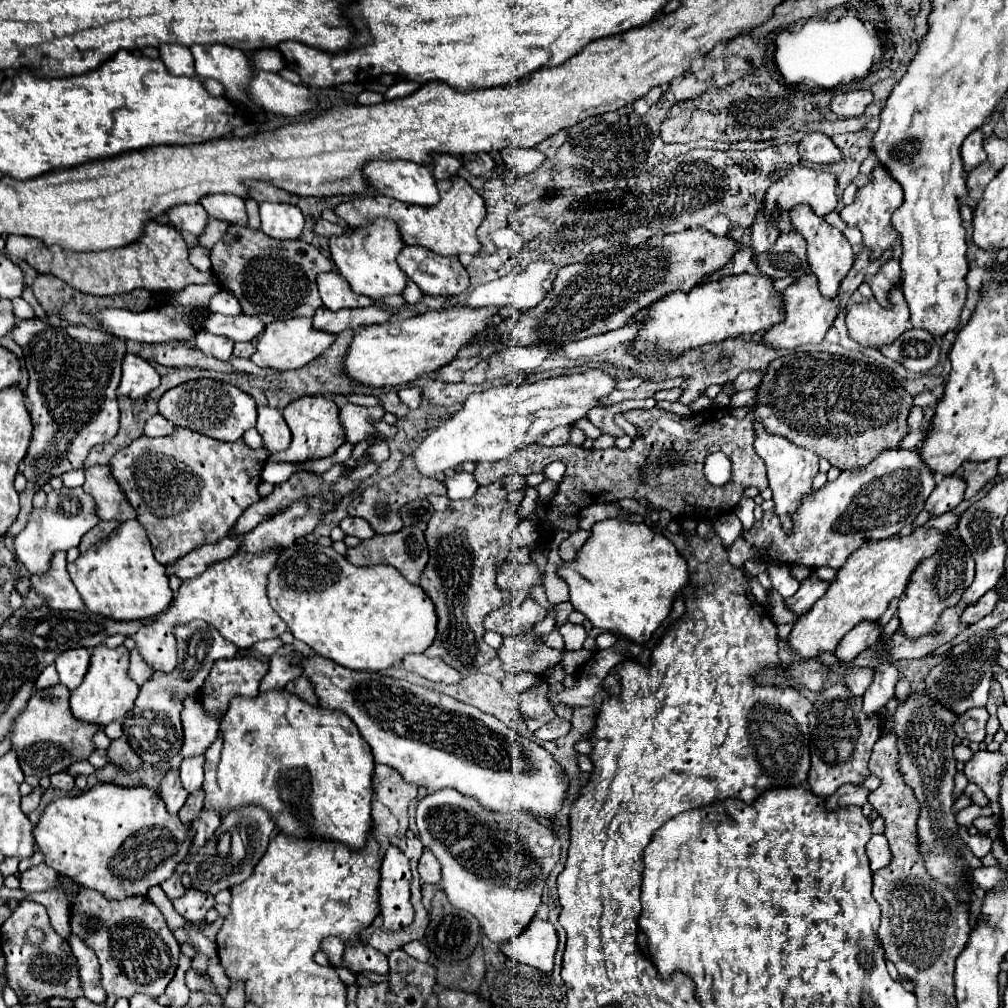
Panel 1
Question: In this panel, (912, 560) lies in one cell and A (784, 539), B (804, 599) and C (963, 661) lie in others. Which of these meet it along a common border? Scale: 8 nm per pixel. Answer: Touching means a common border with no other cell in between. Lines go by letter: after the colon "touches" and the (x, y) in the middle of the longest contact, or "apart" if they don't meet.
A: touches (863, 545)
B: touches (816, 600)
C: apart

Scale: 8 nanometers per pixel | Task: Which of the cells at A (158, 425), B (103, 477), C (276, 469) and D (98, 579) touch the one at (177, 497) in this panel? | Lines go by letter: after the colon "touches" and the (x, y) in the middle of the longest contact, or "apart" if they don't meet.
A: touches (160, 436)
B: touches (122, 491)
C: touches (261, 471)
D: touches (149, 542)

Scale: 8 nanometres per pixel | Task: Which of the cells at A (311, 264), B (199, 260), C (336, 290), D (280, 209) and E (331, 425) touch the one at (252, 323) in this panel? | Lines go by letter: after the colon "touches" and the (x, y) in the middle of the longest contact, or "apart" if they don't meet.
A: touches (255, 316)
B: apart
C: apart
D: apart
E: apart

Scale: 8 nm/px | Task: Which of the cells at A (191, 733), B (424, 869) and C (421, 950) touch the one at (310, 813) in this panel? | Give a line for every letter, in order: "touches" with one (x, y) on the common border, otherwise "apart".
A: touches (215, 739)
B: apart
C: apart

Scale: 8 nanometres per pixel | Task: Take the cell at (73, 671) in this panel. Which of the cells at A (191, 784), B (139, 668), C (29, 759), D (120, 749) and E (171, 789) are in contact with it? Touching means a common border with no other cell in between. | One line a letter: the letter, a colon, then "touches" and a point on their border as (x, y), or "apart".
A: apart
B: apart
C: touches (65, 686)
D: apart
E: apart

